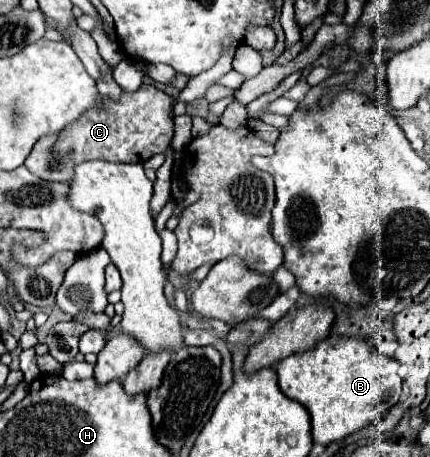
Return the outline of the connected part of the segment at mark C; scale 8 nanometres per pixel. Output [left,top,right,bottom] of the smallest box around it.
[26,85,172,181]

